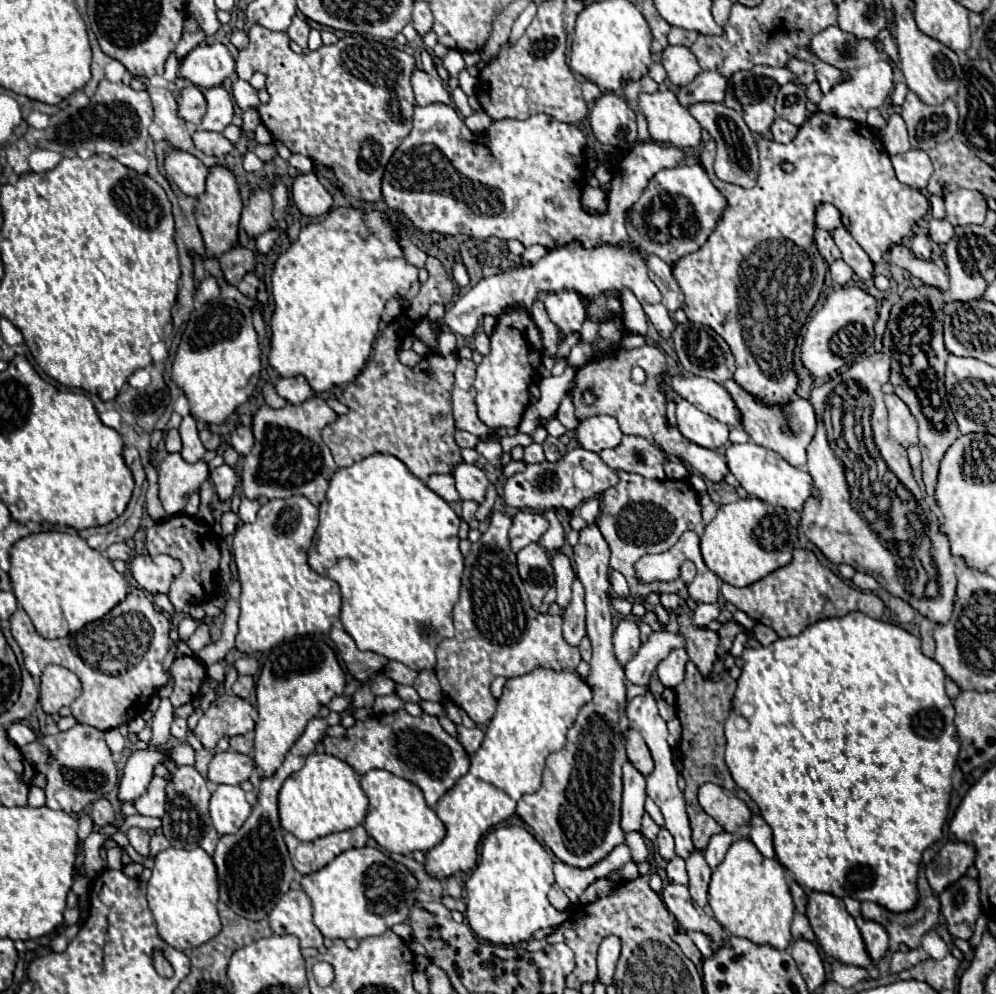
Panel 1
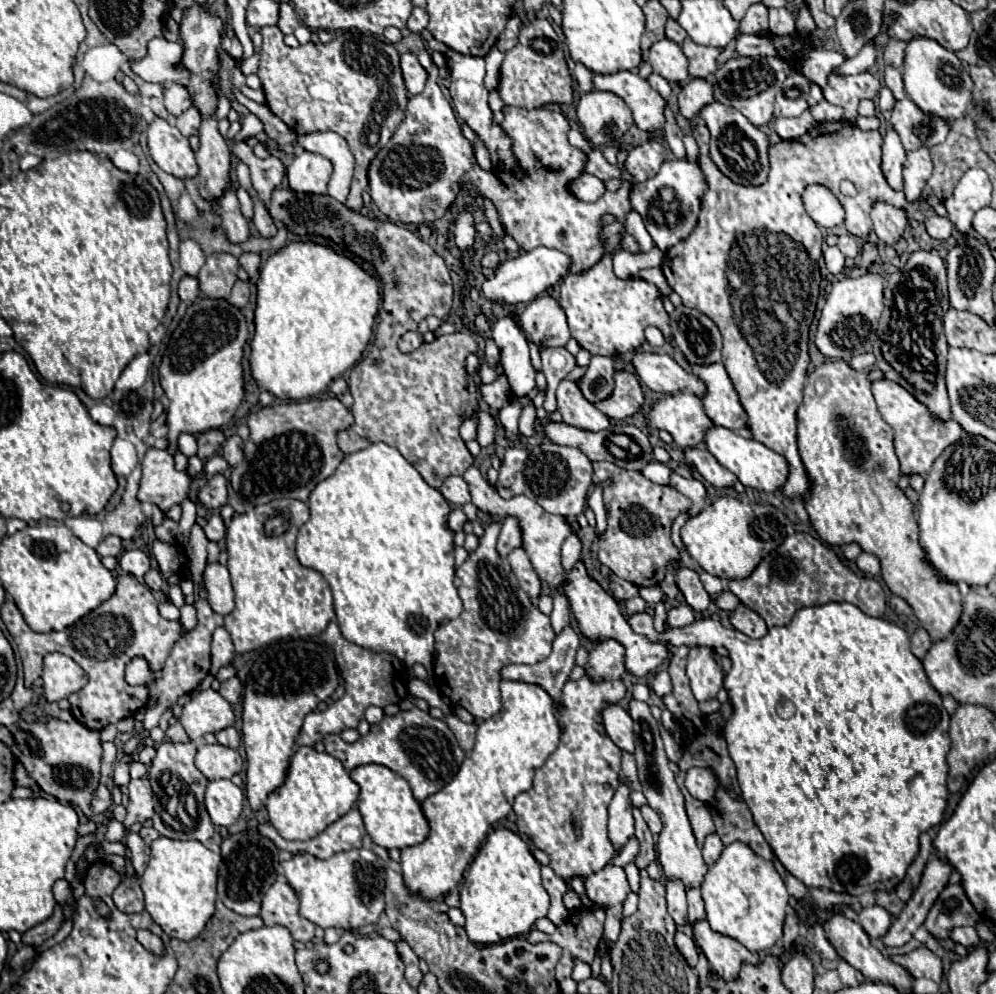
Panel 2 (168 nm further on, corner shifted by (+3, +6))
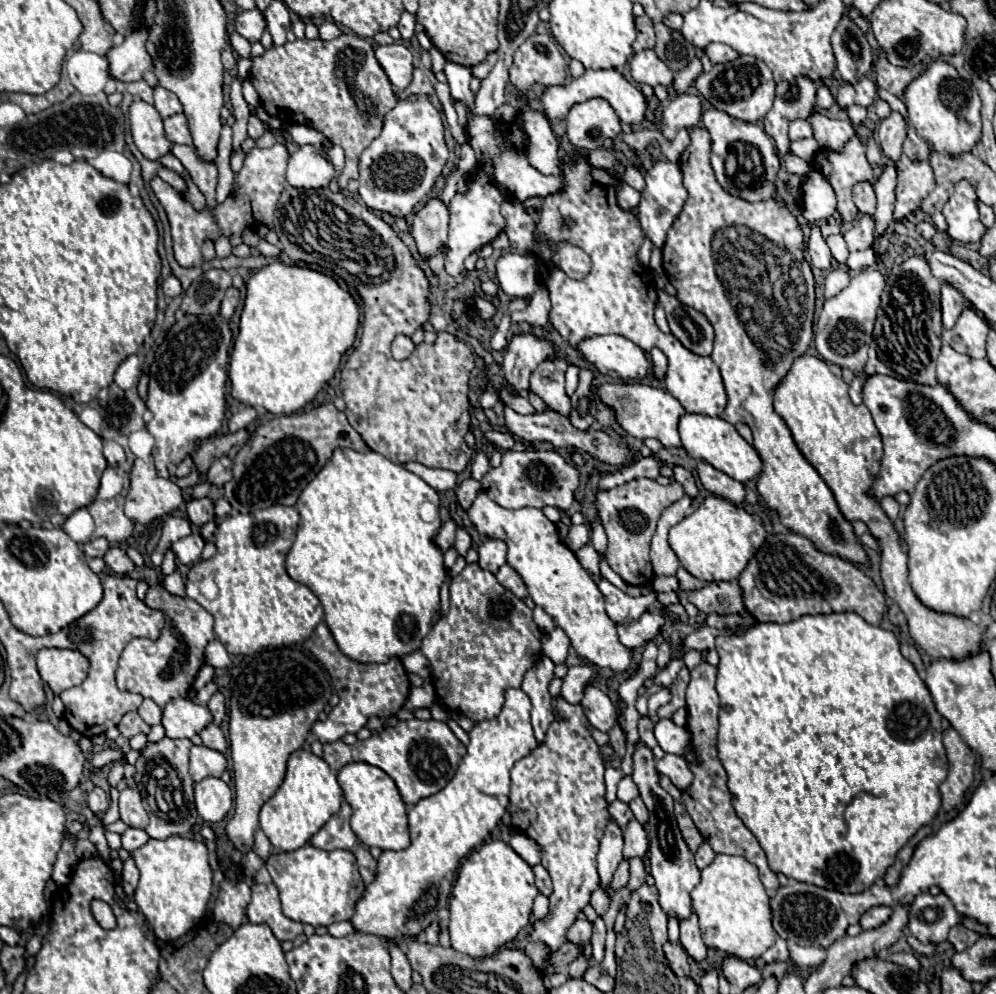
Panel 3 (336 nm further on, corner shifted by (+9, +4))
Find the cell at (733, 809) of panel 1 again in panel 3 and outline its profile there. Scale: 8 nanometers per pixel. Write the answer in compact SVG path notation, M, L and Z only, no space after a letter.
M666 754L656 762L656 770L664 776L668 776L672 780L672 784L680 790L688 788L688 784L692 784L692 772L686 764L686 760L682 756L676 754Z

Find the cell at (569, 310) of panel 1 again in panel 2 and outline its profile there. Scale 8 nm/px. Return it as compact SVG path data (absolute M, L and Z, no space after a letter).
M538 296L532 300L518 318L518 326L530 342L540 346L564 346L570 340L566 312L552 296Z

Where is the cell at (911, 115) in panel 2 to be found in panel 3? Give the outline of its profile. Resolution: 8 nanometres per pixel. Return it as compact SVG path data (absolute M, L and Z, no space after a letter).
M892 112L888 118L880 122L878 142L888 160L896 162L900 158L902 142L904 142L904 118L898 112Z

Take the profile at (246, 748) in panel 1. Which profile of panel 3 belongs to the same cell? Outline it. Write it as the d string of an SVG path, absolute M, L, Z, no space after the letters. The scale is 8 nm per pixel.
M208 724L202 732L200 732L200 738L204 742L204 746L212 748L212 750L218 750L218 752L224 752L226 750L226 738L222 734L222 730L216 726L216 724Z

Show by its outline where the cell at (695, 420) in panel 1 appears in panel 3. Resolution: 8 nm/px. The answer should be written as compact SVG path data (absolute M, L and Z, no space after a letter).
M612 382L612 384L600 384L596 388L600 400L612 408L616 412L616 420L620 424L620 428L640 440L646 438L656 438L664 448L676 448L680 446L680 436L676 432L676 424L680 420L680 416L686 412L682 408L682 404L670 396L666 390L662 388L654 388L642 382L634 382L634 384L622 384L622 382Z

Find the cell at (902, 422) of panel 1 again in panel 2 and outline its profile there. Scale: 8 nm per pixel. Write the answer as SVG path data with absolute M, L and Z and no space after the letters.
M886 378L874 382L872 392L882 418L894 430L894 446L902 474L928 474L934 460L944 452L944 448L962 438L962 428L954 420L934 422L926 406L922 406L912 394L902 390L902 386L898 386L896 382L890 382Z

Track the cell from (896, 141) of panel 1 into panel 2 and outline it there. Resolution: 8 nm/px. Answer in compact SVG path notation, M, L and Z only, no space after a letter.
M888 128L882 144L882 172L894 190L902 190L902 164L906 150L894 128Z

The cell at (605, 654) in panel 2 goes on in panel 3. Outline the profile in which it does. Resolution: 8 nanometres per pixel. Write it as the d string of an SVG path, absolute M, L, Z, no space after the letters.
M580 664L568 670L564 682L562 682L562 690L560 696L568 702L568 704L580 704L580 696L584 696L584 688L590 682L596 682L598 674L592 666Z

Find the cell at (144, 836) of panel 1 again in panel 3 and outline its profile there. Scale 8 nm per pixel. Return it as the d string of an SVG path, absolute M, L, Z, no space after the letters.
M128 858L122 868L122 888L128 896L132 896L136 890L136 884L138 884L138 868L136 868L134 860Z

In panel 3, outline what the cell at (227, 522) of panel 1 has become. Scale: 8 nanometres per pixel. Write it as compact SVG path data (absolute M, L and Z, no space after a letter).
M190 534L178 542L172 542L170 544L170 550L174 552L174 556L178 558L180 564L194 564L200 560L200 554L202 554L202 548L204 548L204 540L200 534Z

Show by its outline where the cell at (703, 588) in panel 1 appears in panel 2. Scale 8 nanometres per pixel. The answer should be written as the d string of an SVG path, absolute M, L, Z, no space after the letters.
M680 568L680 570L678 570L678 576L676 576L676 584L678 584L680 592L684 594L686 602L688 602L696 612L702 612L702 610L708 608L710 596L708 596L708 592L704 590L704 584L702 584L702 580L700 580L700 574L698 574L698 578L694 578L694 574L698 574L698 570Z

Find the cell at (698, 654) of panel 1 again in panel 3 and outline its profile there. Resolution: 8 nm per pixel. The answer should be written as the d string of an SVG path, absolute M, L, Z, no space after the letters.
M702 660L692 672L690 672L690 684L686 690L686 710L688 710L688 724L686 730L692 738L690 748L684 754L684 760L688 762L694 780L692 784L682 790L682 806L684 810L690 814L690 818L694 820L696 828L700 830L700 834L704 836L704 840L712 846L712 850L716 854L738 854L742 858L746 858L748 862L752 862L758 872L760 872L760 880L764 884L764 888L772 894L780 884L776 874L770 870L768 860L764 850L760 848L758 840L752 836L752 832L742 824L742 820L736 816L734 808L732 808L732 794L726 786L726 772L720 764L720 760L716 758L716 734L718 734L718 710L720 710L720 700L718 694L714 690L714 682L716 682L716 666L708 664L706 660Z

